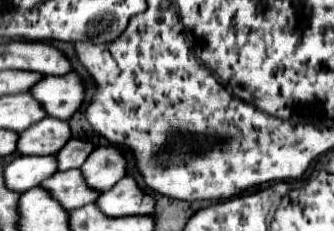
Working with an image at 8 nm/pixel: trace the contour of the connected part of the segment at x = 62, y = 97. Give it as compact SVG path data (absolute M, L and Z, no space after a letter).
M68 73L62 77L44 77L30 91L48 111L50 117L70 119L84 101L84 81L78 73Z

